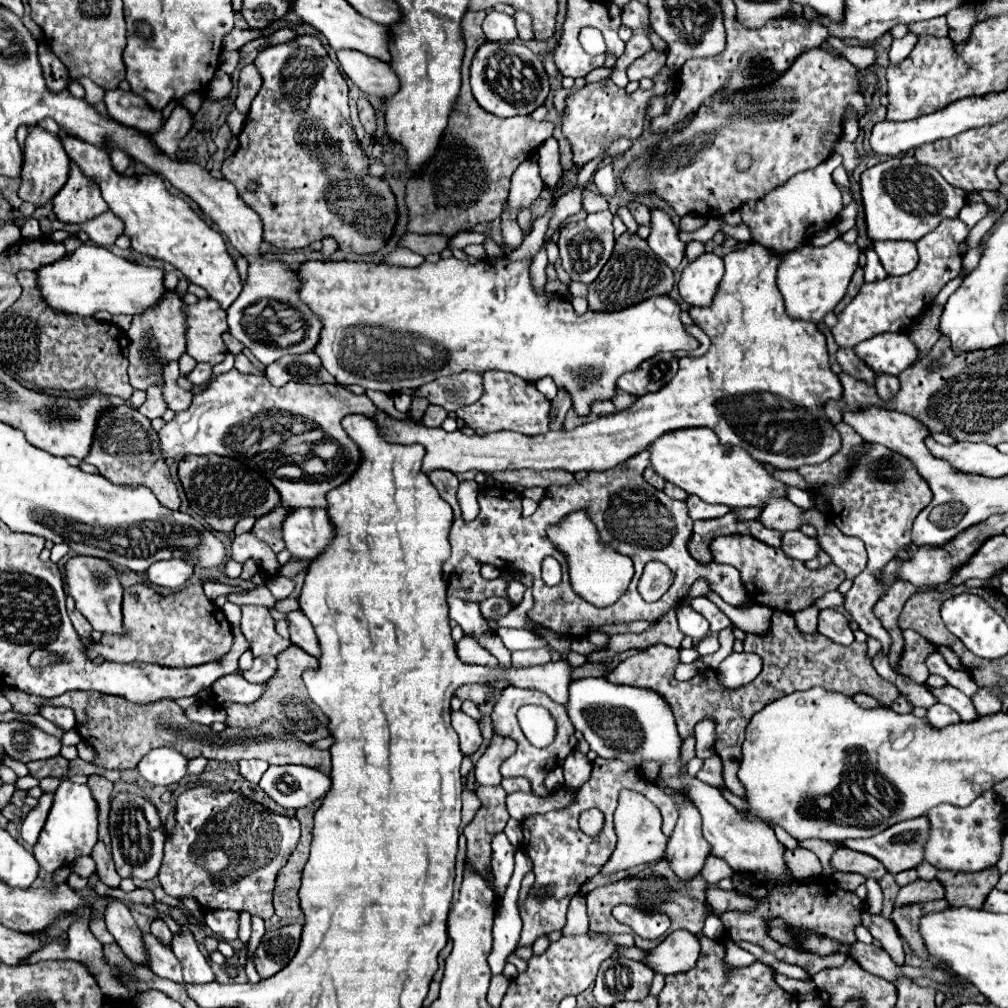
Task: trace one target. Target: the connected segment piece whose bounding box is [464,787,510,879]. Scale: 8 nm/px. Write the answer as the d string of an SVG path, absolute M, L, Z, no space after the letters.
M478 787L476 791L482 807L474 819L464 827L468 839L468 867L480 877L488 879L492 863L492 839L506 827L510 819L506 811L506 791L502 787Z

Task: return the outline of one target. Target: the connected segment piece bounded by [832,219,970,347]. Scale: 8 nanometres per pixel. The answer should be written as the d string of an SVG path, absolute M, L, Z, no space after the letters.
M942 219L936 229L914 241L918 251L918 265L914 271L902 277L886 277L884 281L864 283L860 293L850 301L850 305L838 315L838 325L832 335L840 347L854 347L856 343L886 331L904 331L920 313L924 313L938 291L960 273L958 243L964 241L970 227L960 219Z

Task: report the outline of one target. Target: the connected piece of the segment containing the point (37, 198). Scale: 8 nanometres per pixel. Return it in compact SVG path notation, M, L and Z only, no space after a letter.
M38 125L28 127L28 131L30 133L28 133L26 145L24 145L24 163L22 163L18 197L24 201L32 201L36 207L40 207L40 205L46 205L48 201L52 201L52 197L64 187L64 183L68 179L68 171L70 171L70 159L62 151L58 135L52 135Z

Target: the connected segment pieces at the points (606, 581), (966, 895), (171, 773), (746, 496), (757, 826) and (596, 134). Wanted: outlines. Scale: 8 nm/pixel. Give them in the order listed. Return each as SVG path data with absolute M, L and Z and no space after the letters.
M576 511L562 519L558 527L550 527L548 537L566 555L572 587L582 599L596 607L606 607L616 603L624 595L634 577L632 559L612 551L612 547L604 547L604 543L600 543L596 535L596 527L592 527L592 521L588 519L588 515L584 515L584 511Z
M986 867L976 873L968 871L938 871L938 881L942 881L946 889L946 901L952 907L974 907L980 909L980 903L986 899L988 891L992 891L1000 879L998 867Z
M160 747L144 755L138 763L140 775L152 785L174 785L186 775L186 759L178 751Z
M678 429L660 435L654 443L648 445L650 467L664 477L668 483L682 487L686 493L698 495L706 503L722 503L728 507L764 507L770 495L784 495L784 483L772 479L762 463L754 461L744 449L734 445L722 445L710 429Z
M684 775L680 779L668 779L666 781L668 787L672 789L682 789L690 795L692 803L698 807L700 815L702 815L702 831L704 831L704 839L710 843L712 847L712 855L724 859L736 873L764 873L770 875L774 879L786 877L790 873L788 865L786 865L786 847L776 839L774 831L764 827L764 823L756 823L756 821L748 821L744 819L744 815L740 815L724 797L722 793L712 787L706 785L690 775Z
M664 67L654 77L654 87L650 91L638 89L632 95L628 95L624 89L616 87L610 79L602 79L598 83L588 83L582 89L572 91L566 97L566 107L564 107L564 113L562 113L562 131L572 145L574 163L584 165L584 163L604 155L606 149L622 137L638 139L640 133L642 133L648 99L654 97L654 95L666 93L672 83L674 83L674 75L668 67Z

